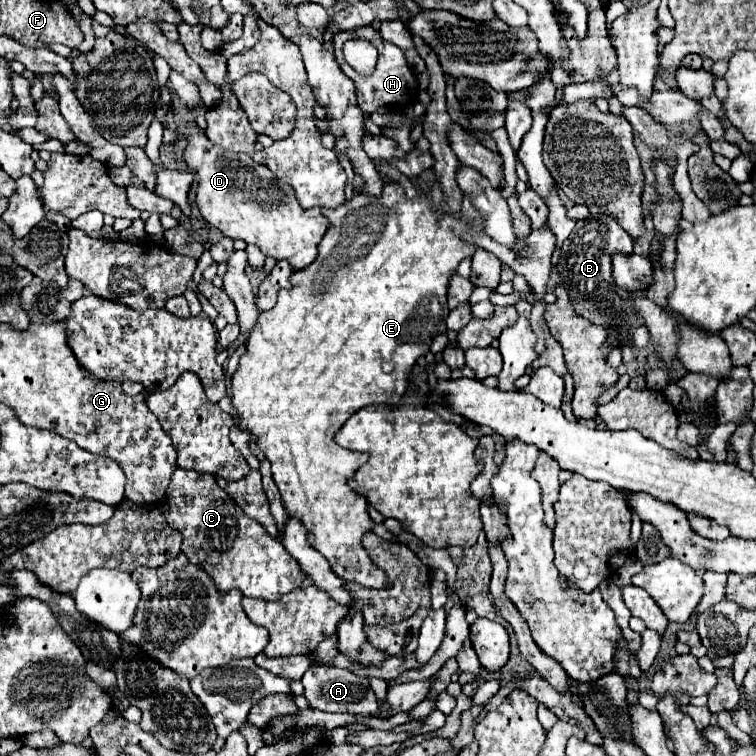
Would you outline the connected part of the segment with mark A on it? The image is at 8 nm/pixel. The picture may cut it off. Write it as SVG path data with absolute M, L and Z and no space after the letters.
M311 665L301 681L305 685L303 695L309 701L311 709L319 709L327 713L363 713L363 715L379 713L379 703L373 689L369 687L369 679L361 679L347 669Z

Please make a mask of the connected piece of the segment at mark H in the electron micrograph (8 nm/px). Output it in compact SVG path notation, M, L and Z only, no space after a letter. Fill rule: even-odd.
M371 25L369 27L359 27L355 31L339 31L335 37L333 37L333 45L335 45L335 57L337 57L337 63L341 65L343 73L355 83L355 93L357 93L357 103L359 107L363 109L363 113L371 115L375 109L379 107L387 107L387 105L409 105L411 101L415 101L415 95L417 95L417 79L413 75L413 71L409 69L407 61L405 61L405 55L399 47L391 45L389 41L383 41L379 31L373 29ZM349 37L365 37L367 41L371 41L377 51L379 51L379 59L377 59L377 65L375 65L375 71L371 75L359 75L353 71L353 67L347 65L347 61L343 59L343 43L349 39Z

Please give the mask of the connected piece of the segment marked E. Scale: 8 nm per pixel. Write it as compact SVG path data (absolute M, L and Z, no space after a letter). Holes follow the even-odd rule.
M385 183L385 189L383 189L383 195L377 199L377 197L367 197L367 195L355 195L351 203L345 203L341 205L341 209L335 209L335 211L329 211L325 209L325 215L329 217L329 221L333 223L333 227L327 231L327 235L323 237L321 245L319 245L319 257L305 269L301 271L295 271L291 277L289 277L289 283L291 283L291 289L281 289L279 291L279 297L277 297L277 303L273 309L265 311L259 315L249 339L247 339L247 345L245 345L245 353L241 357L241 363L237 367L237 371L233 373L231 377L231 403L239 415L239 421L237 421L237 427L239 429L247 429L259 449L265 453L265 457L271 461L271 471L273 471L273 479L281 491L281 501L287 509L287 513L291 517L297 517L305 529L307 529L307 541L311 543L313 549L317 549L329 563L331 563L331 569L343 579L343 581L355 581L363 587L371 587L371 589L383 589L387 585L387 575L377 569L371 561L371 557L367 555L367 551L363 549L361 545L361 539L367 531L373 529L373 521L367 513L367 501L359 495L355 495L349 485L347 485L347 479L369 459L369 455L365 453L355 453L355 451L347 451L343 449L341 445L335 443L335 433L343 427L343 423L355 413L359 411L361 407L365 405L371 405L371 403L399 403L399 399L403 397L405 389L407 389L407 377L409 377L409 371L411 367L415 365L417 357L421 357L423 353L429 351L429 345L431 341L447 331L445 327L445 319L449 315L449 307L447 307L447 285L449 285L449 279L451 275L455 273L457 265L465 259L465 257L471 257L473 251L475 251L475 245L469 245L469 243L463 243L463 239L459 237L461 233L465 231L483 231L483 223L481 223L481 217L479 213L471 207L471 201L469 197L465 195L463 199L463 215L469 215L473 217L473 223L463 223L461 219L457 217L451 217L447 213L441 213L441 219L437 219L439 215L431 211L429 207L429 201L425 197L425 191L421 191L417 187L419 195L417 199L407 199L403 189L399 189L399 185L391 185L391 183ZM385 363L391 363L391 371L387 367L387 371L383 369Z

